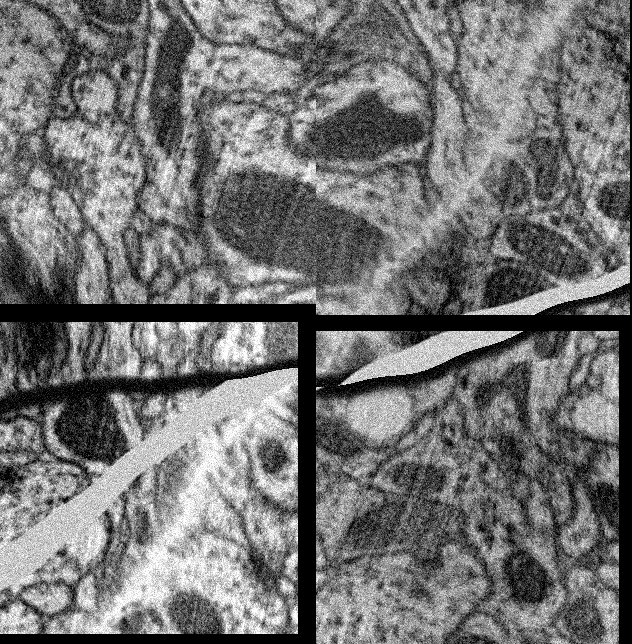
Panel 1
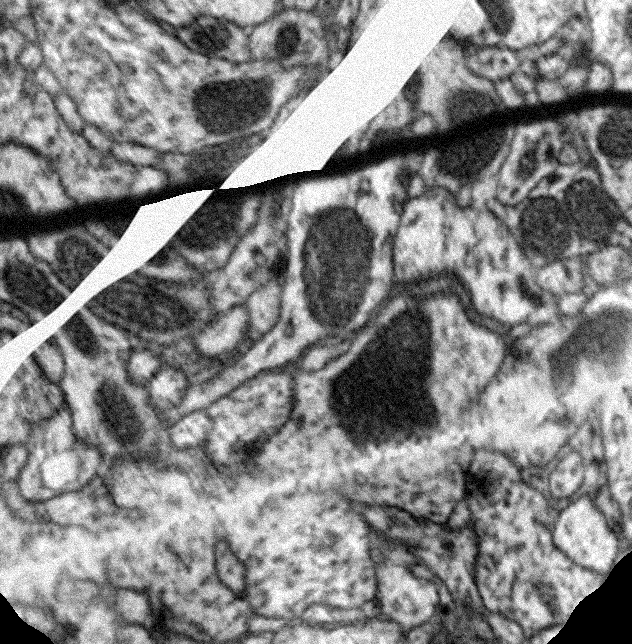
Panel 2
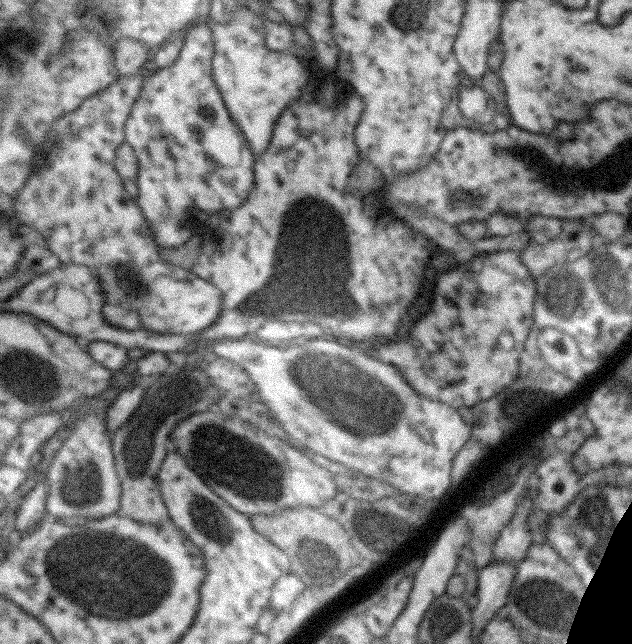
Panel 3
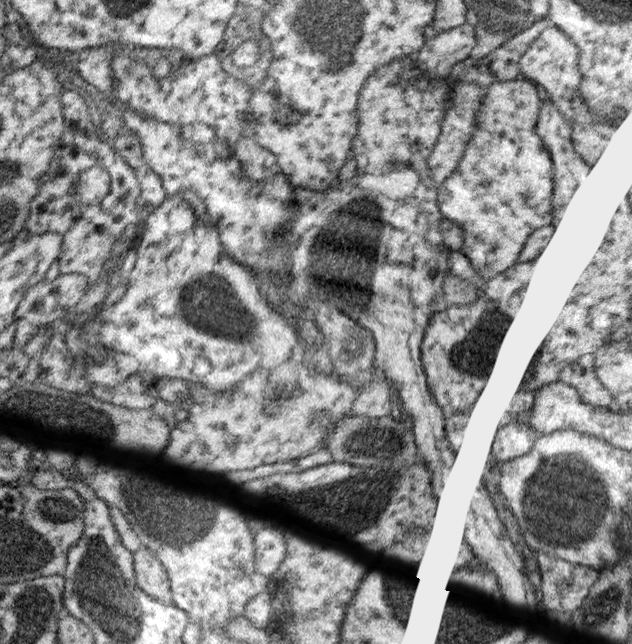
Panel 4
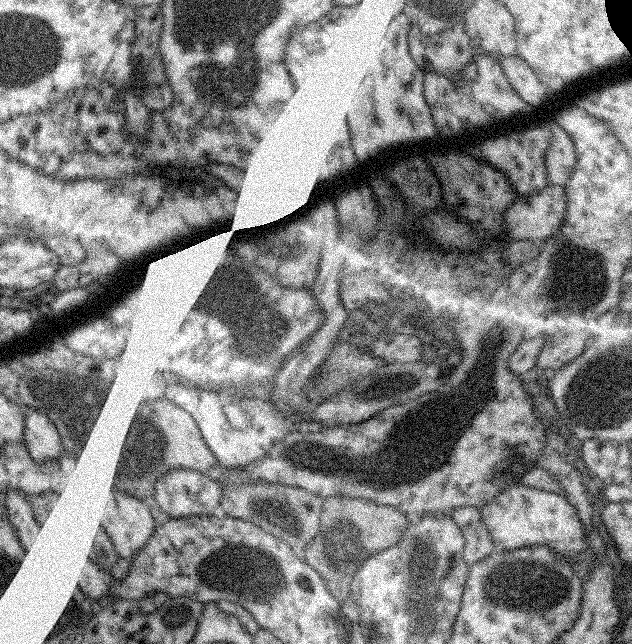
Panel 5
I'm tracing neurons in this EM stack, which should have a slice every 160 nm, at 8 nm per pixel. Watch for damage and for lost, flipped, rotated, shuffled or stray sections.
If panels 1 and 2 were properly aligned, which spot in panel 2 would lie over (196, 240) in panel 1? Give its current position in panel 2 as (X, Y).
(331, 430)

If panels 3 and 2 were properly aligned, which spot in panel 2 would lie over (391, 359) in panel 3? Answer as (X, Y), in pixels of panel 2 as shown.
(382, 286)

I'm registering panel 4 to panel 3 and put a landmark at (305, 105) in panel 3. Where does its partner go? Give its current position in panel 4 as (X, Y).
(411, 110)

